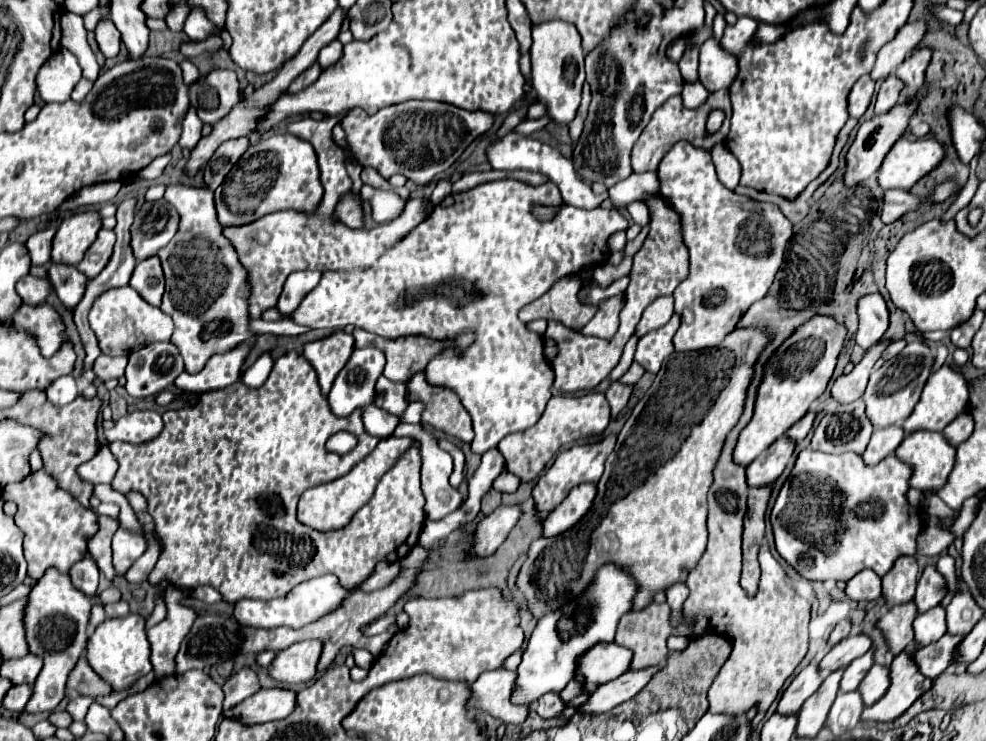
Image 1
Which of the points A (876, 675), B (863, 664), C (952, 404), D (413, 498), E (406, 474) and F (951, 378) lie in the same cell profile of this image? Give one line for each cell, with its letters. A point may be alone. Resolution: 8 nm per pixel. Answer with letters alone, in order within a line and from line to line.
A
B
C F
D E

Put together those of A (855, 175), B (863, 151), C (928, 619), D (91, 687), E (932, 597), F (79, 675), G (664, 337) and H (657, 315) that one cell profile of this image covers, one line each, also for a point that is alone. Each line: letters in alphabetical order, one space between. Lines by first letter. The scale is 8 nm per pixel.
A B
C
D F
E
G
H

